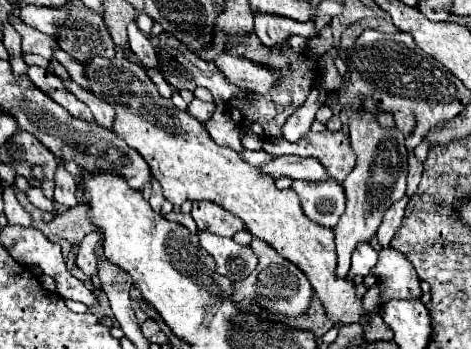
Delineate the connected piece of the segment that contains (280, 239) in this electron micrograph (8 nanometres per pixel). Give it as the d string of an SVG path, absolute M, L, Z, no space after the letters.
M91 58L91 62L85 66L85 72L91 92L83 90L73 80L65 82L67 90L89 106L99 126L113 130L131 148L135 148L143 160L147 160L151 174L159 180L163 196L169 202L175 206L181 206L185 200L215 202L241 218L247 232L267 242L289 262L297 264L297 268L309 278L331 322L349 326L369 316L369 312L363 308L363 298L357 296L355 282L351 278L335 276L337 258L333 230L311 222L303 214L299 198L291 188L277 190L273 178L261 176L259 170L243 162L235 150L217 146L199 120L187 112L169 108L169 100L159 96L157 86L135 62L127 58Z

